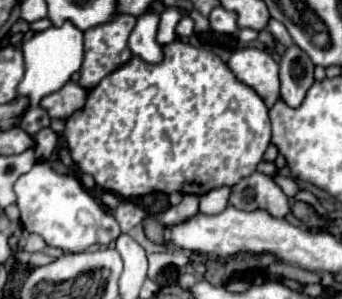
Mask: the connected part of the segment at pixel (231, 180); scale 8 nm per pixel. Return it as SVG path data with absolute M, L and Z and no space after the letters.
M182 40L166 46L164 60L148 64L134 56L88 90L86 104L66 120L64 140L70 156L82 174L90 174L98 186L122 198L146 196L152 192L180 192L204 196L222 186L234 186L256 172L266 148L272 142L268 108L254 88L236 80L226 62L212 50L194 48Z

